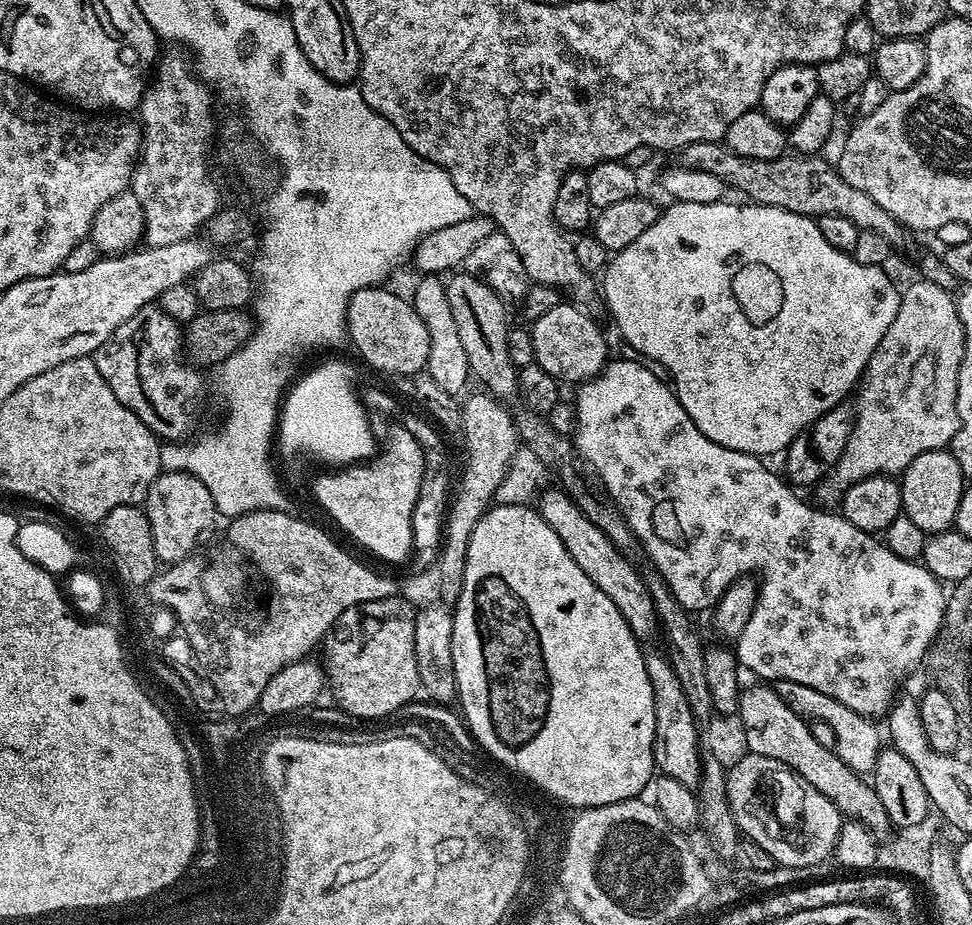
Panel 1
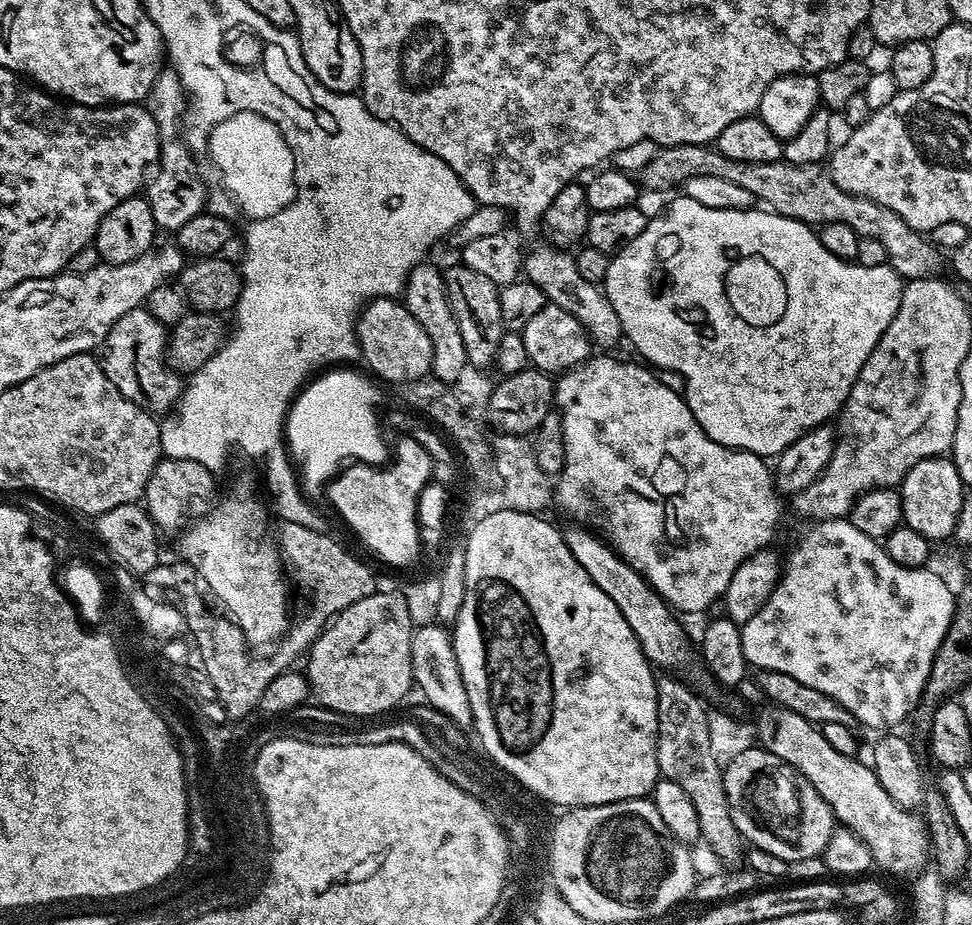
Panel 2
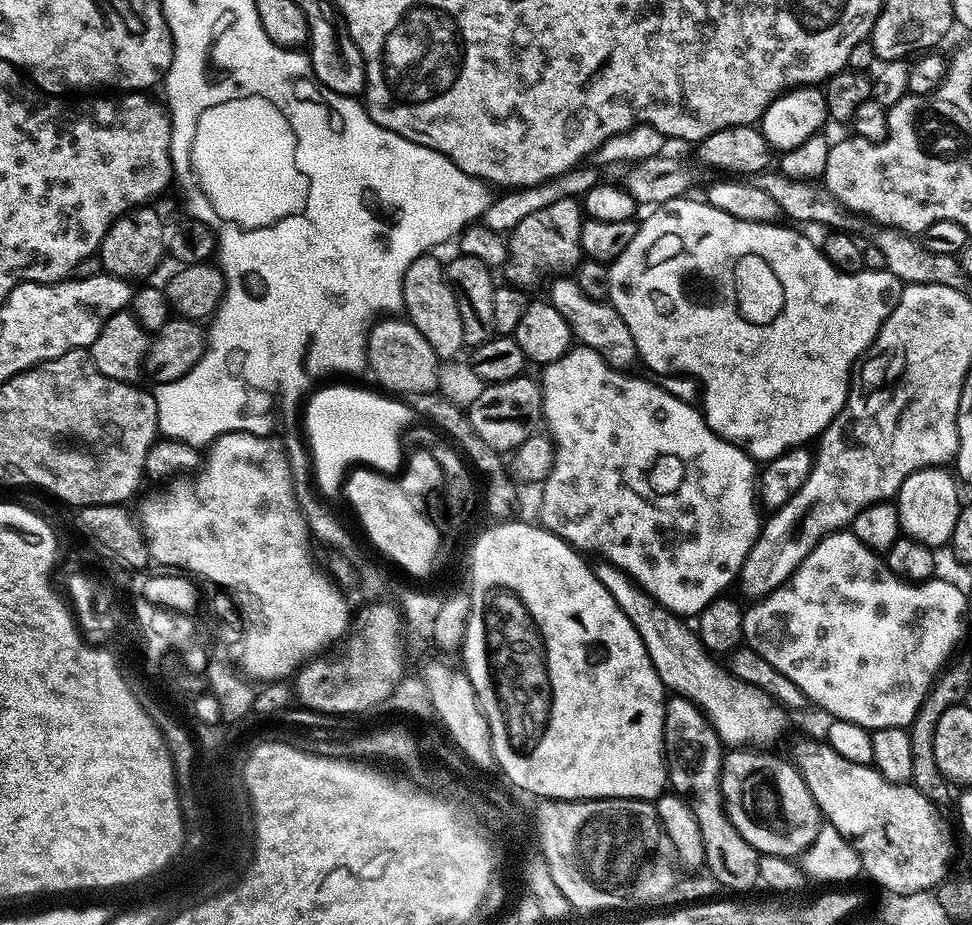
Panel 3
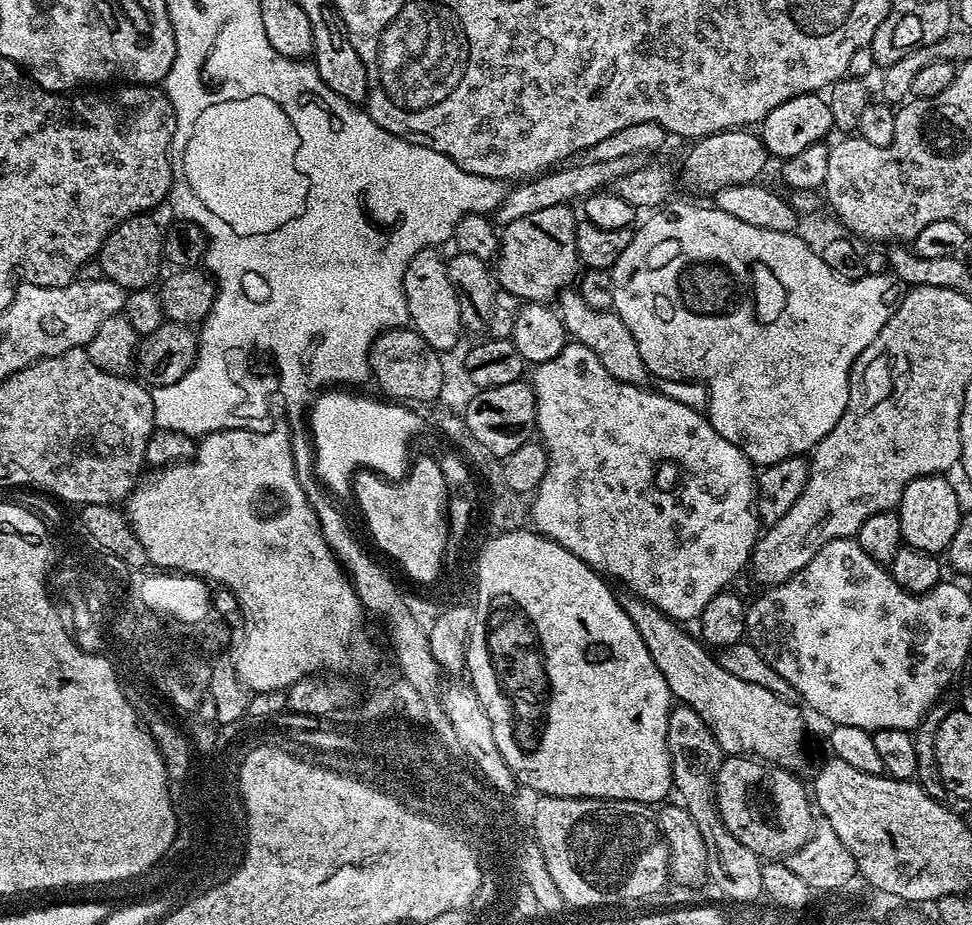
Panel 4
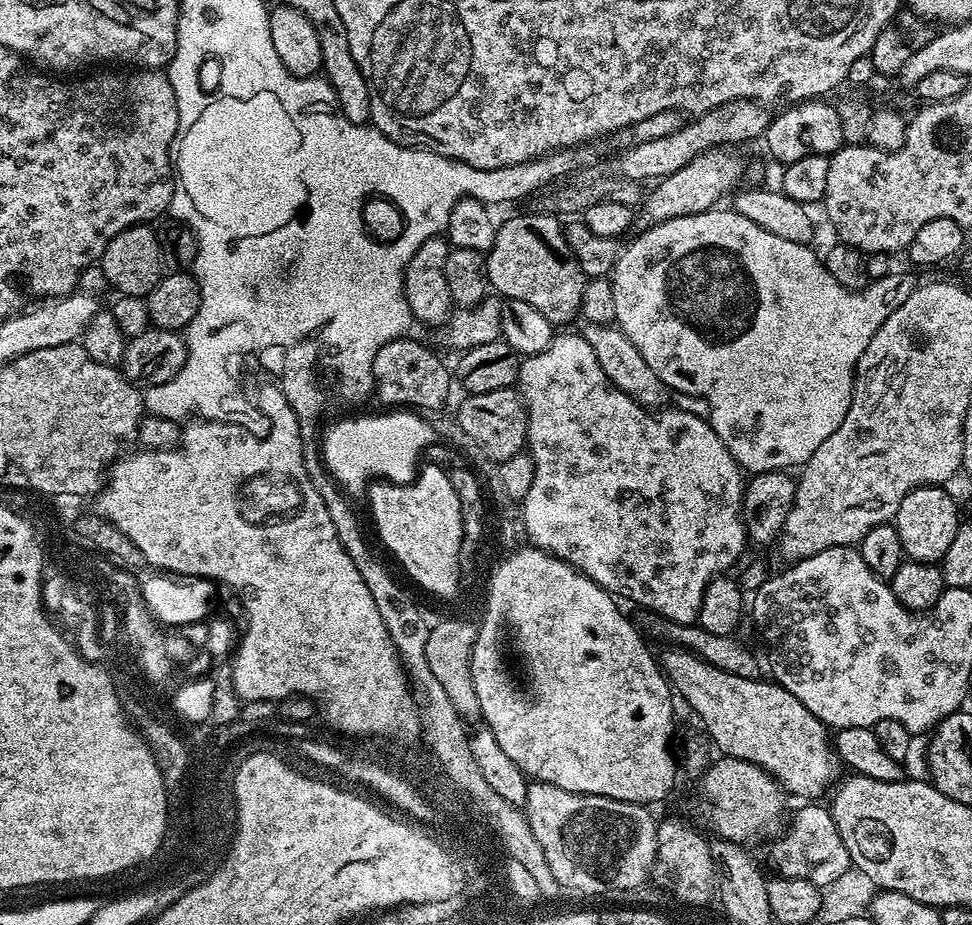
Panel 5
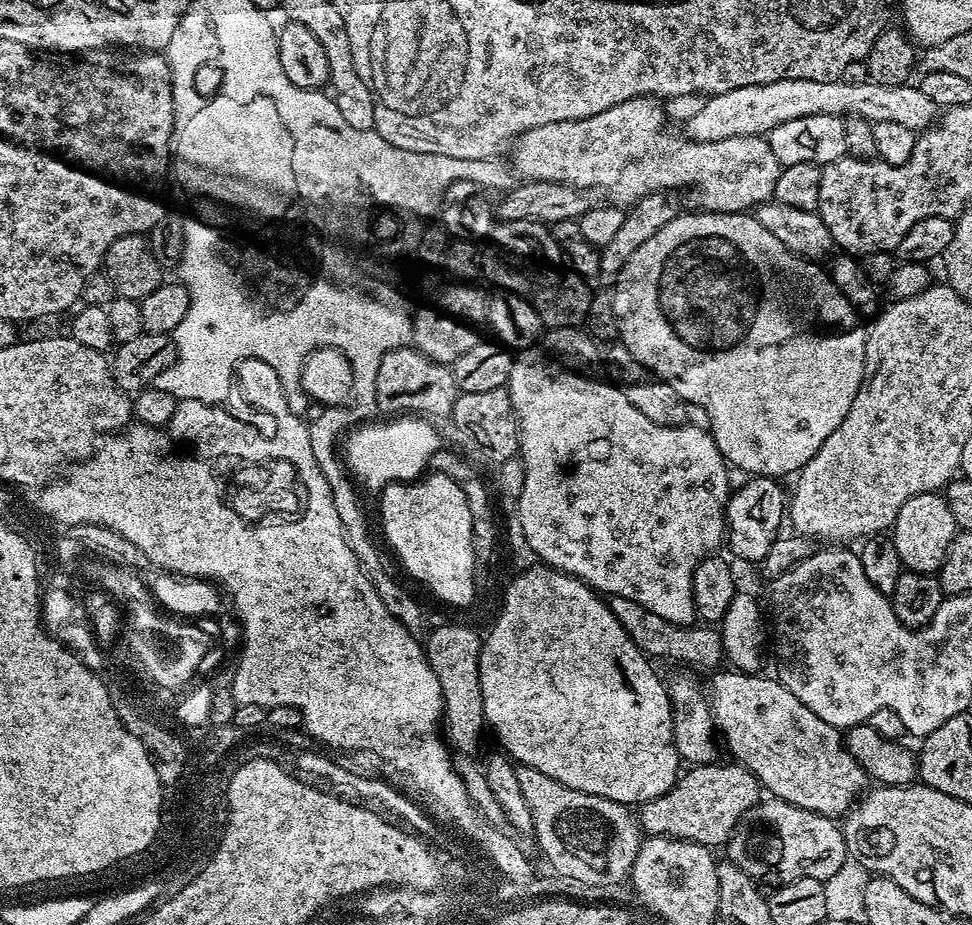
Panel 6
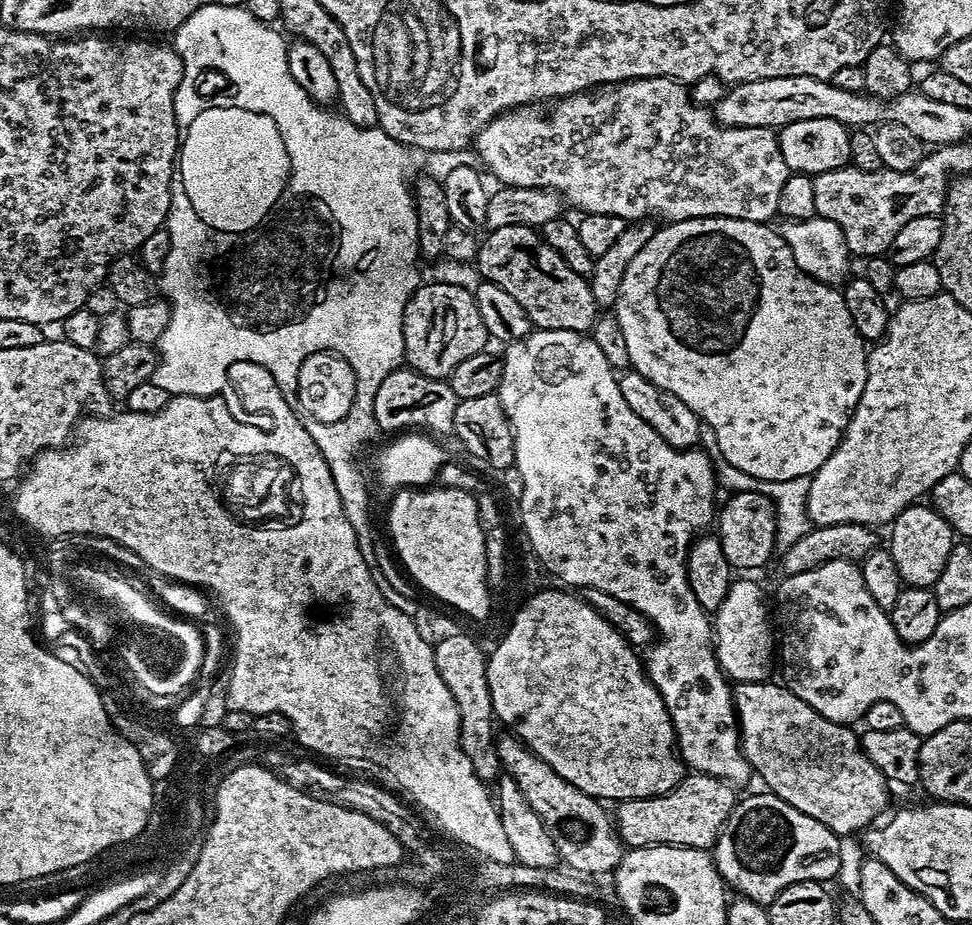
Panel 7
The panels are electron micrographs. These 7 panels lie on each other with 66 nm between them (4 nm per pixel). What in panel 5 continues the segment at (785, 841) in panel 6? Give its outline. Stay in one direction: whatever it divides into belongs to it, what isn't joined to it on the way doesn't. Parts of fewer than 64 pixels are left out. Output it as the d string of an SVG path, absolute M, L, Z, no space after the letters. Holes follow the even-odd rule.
M808 802L796 813L791 813L790 823L780 835L771 841L768 848L768 864L777 877L786 880L805 880L817 886L834 882L852 867L852 859L834 826L834 818L823 803Z

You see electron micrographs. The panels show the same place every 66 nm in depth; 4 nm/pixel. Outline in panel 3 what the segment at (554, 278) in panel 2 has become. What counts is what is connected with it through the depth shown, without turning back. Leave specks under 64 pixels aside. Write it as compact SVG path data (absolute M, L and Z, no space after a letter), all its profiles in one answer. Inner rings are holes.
M556 278L552 285L548 288L547 303L554 306L554 310L558 310L558 314L562 314L562 318L566 318L566 322L572 330L573 337L583 347L594 349L611 368L621 370L627 369L627 364L637 363L638 357L636 347L634 346L634 338L630 335L630 330L626 327L626 322L622 322L622 314L618 314L618 310L614 310L611 303L607 299L595 300L582 290L582 286L578 286L578 282L574 278Z

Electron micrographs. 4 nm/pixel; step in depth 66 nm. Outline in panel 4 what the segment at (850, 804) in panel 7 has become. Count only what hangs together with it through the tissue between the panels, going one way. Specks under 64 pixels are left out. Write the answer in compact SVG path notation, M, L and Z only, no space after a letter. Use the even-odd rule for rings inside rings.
M629 595L627 599L623 601L626 614L630 622L634 622L638 634L642 634L642 642L646 642L650 658L654 658L654 666L658 666L662 678L666 678L666 686L683 707L694 709L702 718L702 722L710 726L721 753L728 756L754 756L780 768L799 769L799 764L804 760L803 754L800 753L804 748L804 720L793 701L778 698L770 694L770 690L762 690L762 686L750 686L750 682L734 678L734 674L726 674L719 659L693 633L692 637L690 633L683 632L680 629L683 627L672 617L665 616L653 604L647 604L638 596Z

